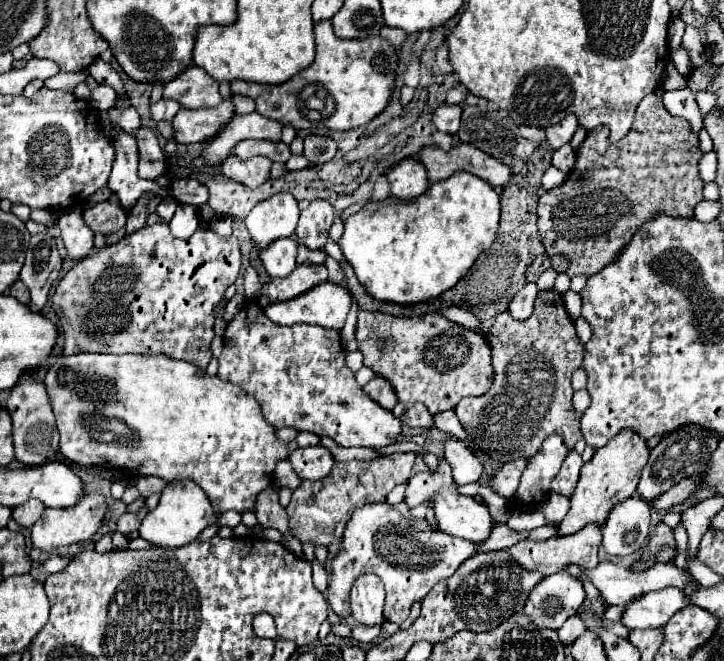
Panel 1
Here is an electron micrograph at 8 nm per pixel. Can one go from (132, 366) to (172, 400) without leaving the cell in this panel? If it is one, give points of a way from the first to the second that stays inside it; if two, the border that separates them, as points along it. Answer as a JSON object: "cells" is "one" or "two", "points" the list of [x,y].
{"cells":"one","points":[[146,383]]}

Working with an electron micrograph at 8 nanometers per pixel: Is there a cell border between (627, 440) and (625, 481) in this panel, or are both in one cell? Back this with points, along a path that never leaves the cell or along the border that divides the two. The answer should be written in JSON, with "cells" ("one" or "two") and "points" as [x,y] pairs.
{"cells":"one","points":[[620,459]]}

